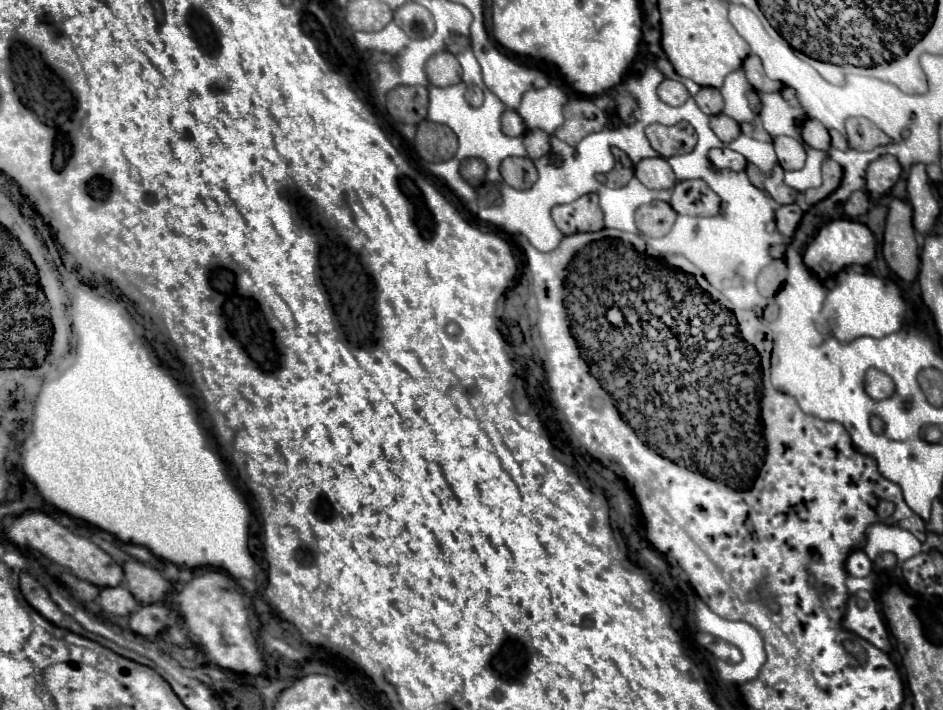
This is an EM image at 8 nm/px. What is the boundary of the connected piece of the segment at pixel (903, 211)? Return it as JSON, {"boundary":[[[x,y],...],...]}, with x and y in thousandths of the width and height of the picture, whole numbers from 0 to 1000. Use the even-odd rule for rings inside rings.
{"boundary":[[[946,282],[940,307],[935,358],[942,377],[959,397],[967,397],[973,389],[973,344],[967,321],[967,293],[959,282]]]}

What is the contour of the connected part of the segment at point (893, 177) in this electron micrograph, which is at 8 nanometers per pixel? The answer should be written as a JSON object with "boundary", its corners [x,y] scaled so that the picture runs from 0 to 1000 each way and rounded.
{"boundary":[[[935,220],[927,225],[918,242],[918,268],[925,279],[933,279],[950,259],[954,242],[957,237],[948,220]]]}

